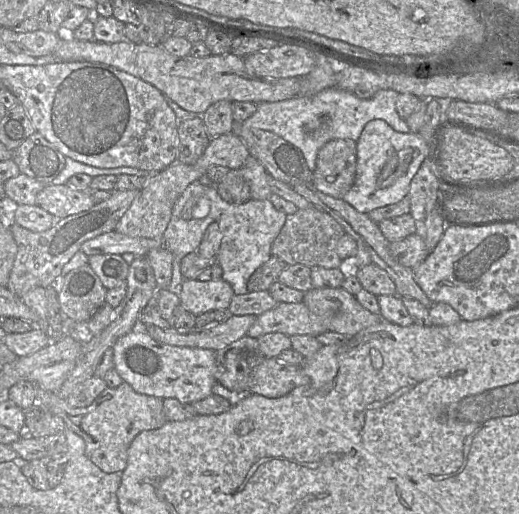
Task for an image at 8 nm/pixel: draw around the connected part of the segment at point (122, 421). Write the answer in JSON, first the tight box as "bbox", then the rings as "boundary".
{"bbox":[35,382,168,473],"boundary":[[[127,382],[116,388],[108,387],[91,405],[82,408],[71,407],[56,393],[35,386],[35,405],[45,406],[60,416],[66,428],[84,440],[86,456],[105,473],[122,473],[133,439],[139,433],[160,428],[168,421],[163,411],[163,399],[137,393]]]}

